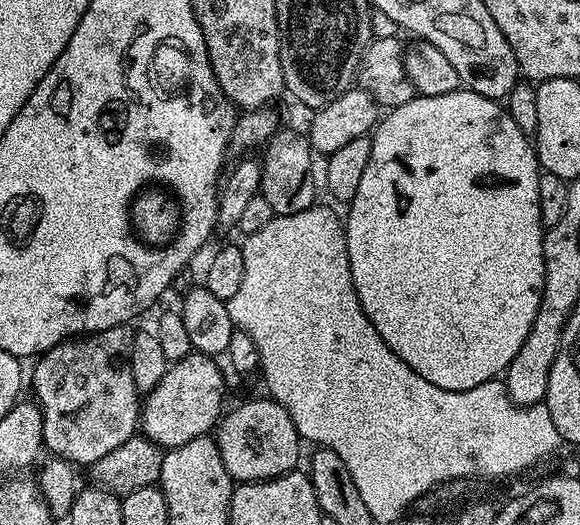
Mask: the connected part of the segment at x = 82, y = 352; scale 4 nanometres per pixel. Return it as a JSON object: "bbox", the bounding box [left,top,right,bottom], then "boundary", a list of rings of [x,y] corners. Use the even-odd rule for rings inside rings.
{"bbox":[30,325,142,467],"boundary":[[[115,325],[106,331],[77,335],[39,354],[32,377],[30,373],[30,389],[32,385],[36,392],[35,400],[42,411],[44,449],[53,458],[60,458],[72,465],[91,467],[96,460],[137,436],[142,394],[134,383],[134,371],[130,371],[130,351],[134,336],[133,330],[130,330],[128,325]]]}

